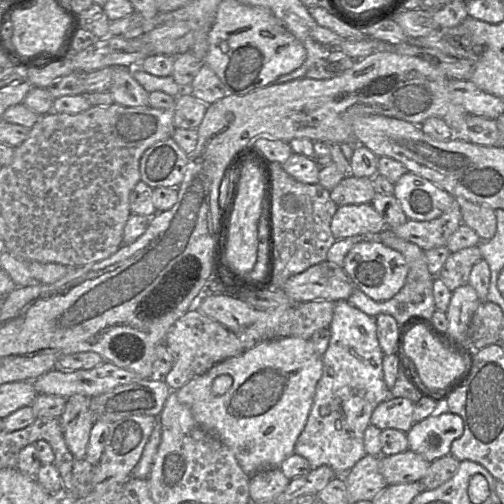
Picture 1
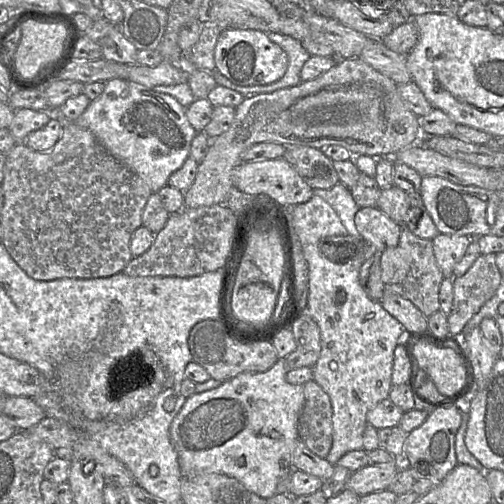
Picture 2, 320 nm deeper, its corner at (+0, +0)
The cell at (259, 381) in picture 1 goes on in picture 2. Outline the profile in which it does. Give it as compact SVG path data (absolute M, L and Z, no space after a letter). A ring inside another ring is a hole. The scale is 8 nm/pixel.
M278 359L265 372L243 372L214 389L186 398L170 426L170 438L178 454L182 475L227 475L264 499L275 495L280 480L295 470L292 457L299 440L298 420L304 406L303 385L288 383L286 373L285 359Z

